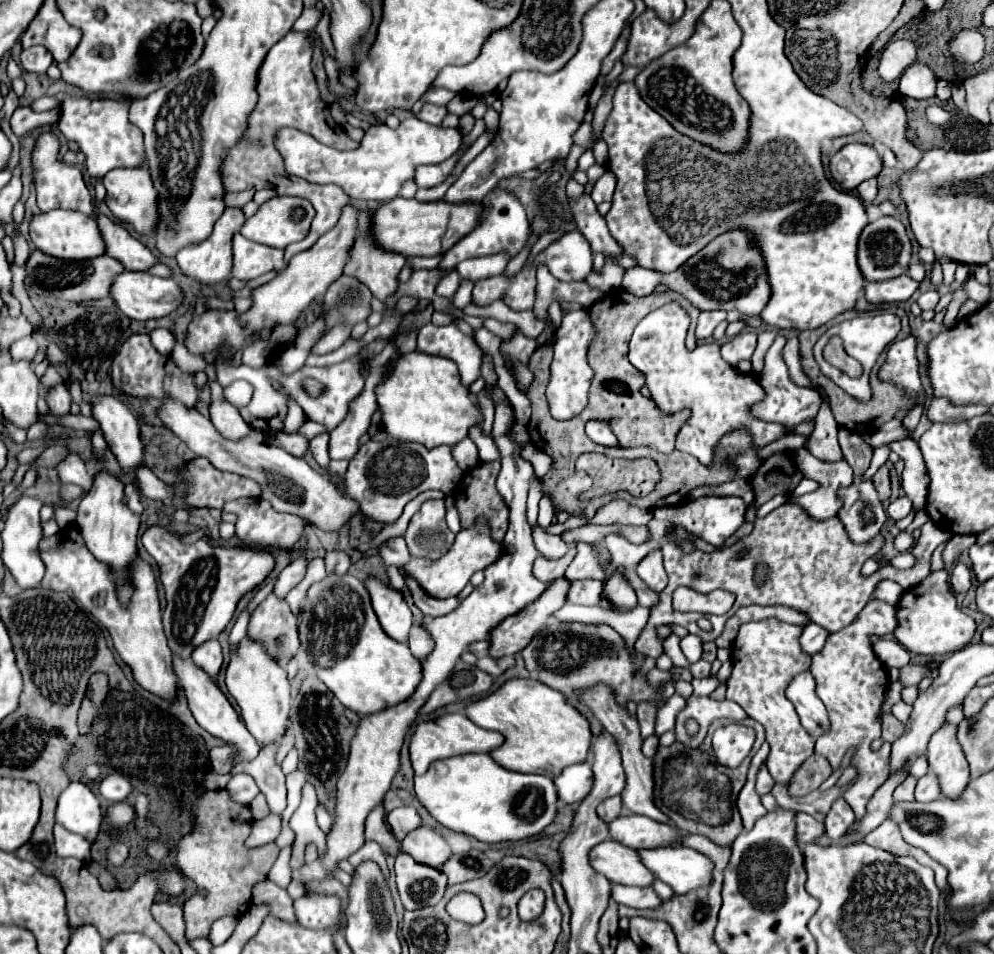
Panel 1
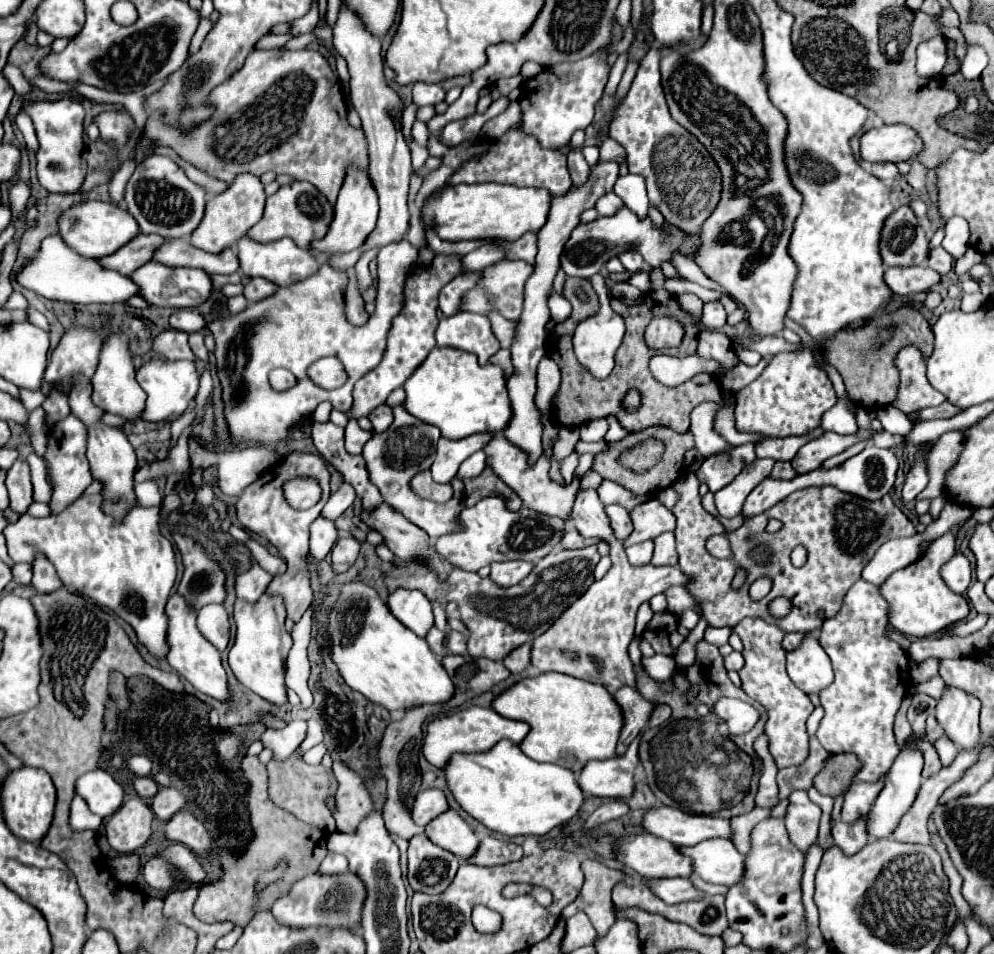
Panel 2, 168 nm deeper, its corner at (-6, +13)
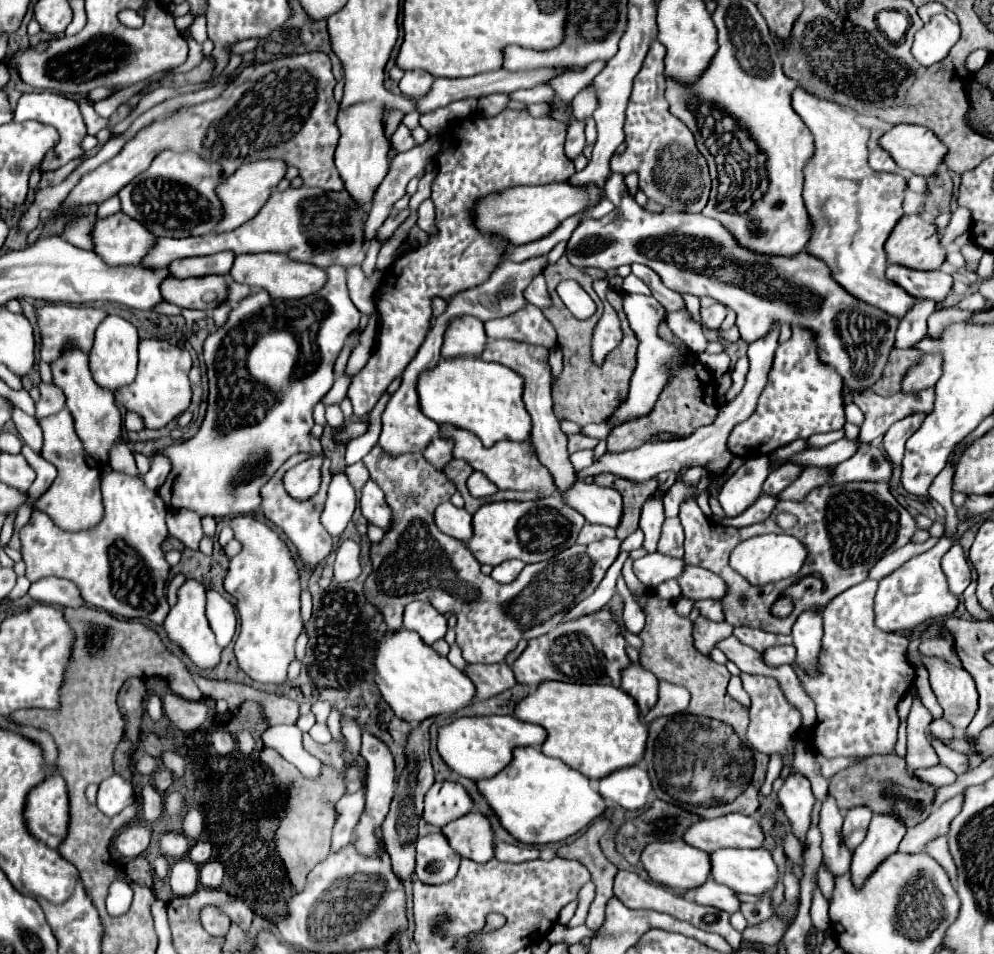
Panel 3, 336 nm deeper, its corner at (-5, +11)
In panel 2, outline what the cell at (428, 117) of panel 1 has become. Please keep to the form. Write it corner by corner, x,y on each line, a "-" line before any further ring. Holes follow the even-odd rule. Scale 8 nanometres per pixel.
415,83
413,103
415,105
435,105
445,99
445,89
439,83

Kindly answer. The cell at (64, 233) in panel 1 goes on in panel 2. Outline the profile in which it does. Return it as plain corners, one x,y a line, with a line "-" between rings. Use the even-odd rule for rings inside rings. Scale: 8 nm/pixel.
103,201
77,203
75,207
67,209
59,219
59,235
63,237
63,241
79,255
91,257
91,259
101,259
115,253
133,237
137,237
137,233
139,233
139,225
127,209
121,209
113,203
103,203

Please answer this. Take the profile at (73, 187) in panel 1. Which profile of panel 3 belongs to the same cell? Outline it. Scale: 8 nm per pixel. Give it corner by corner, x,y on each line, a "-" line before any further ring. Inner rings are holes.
34,91
34,93
24,93
20,99
18,99
18,107
14,111
14,123
24,123
24,121
38,121
38,123
46,123
46,125
54,125
54,129
58,131
60,135
60,141
56,143
56,147
52,151
48,151
46,159
42,161
40,165
40,171
42,173
48,173
48,171
56,171
58,167
74,161
74,159
80,159
84,155
84,149
82,149
82,139
86,137
86,125
82,121
82,113
80,113
80,107
74,99
70,97
64,97
64,95
58,95
58,93
50,93
50,91

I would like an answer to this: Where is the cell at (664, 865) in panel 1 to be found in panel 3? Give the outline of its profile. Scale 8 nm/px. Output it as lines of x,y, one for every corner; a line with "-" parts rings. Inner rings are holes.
718,849
710,853
710,879
736,893
760,895
772,891
778,881
778,869
768,849

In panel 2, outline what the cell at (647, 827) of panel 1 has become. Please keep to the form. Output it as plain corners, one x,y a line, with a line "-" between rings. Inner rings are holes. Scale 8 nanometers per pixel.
653,807
647,811
643,827
647,833
667,839
673,845
689,847
705,839
731,839
731,821
711,815
689,815
673,807

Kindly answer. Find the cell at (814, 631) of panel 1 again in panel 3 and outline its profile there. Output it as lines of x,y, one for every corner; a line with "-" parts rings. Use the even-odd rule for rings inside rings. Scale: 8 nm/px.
778,645
778,647
770,647
762,659
766,665
776,667
776,665
784,665
784,663
792,663
796,655
796,649
792,645

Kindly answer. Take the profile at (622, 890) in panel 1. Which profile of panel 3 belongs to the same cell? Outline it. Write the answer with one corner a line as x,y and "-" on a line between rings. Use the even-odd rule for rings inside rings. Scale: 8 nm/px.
708,879
702,887
686,891
684,895
690,897
698,905
710,905
710,907
722,909
726,913
736,913
738,907
740,907
740,901
736,899
734,891
728,889
728,887
724,887
724,885
714,883
712,879

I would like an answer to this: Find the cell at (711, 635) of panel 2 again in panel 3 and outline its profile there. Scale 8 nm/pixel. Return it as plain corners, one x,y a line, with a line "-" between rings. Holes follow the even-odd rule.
698,617
694,623
694,645
700,649
704,655
710,655
710,651
716,647
718,641
726,639
732,635
732,625
728,623
714,623
704,617

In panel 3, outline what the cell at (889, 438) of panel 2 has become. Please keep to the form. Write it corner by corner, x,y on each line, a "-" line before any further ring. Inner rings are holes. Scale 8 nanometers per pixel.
849,403
844,407
846,421
857,426
861,426
864,421
864,415
860,408
854,403

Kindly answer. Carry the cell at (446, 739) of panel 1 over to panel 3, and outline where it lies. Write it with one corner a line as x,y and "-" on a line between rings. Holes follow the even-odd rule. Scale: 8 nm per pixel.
488,715
488,717
460,717
450,725
438,729
438,753
444,763
468,779
492,777
512,759
512,749
518,745
536,745
544,743
546,731
540,725
518,721
512,715

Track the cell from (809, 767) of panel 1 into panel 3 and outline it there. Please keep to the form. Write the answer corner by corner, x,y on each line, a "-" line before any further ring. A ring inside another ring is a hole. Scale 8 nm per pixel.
870,755
842,769
830,779
828,795
836,799
842,811
850,807
866,805
874,813
898,815
900,819
904,819
908,827
914,827
918,821
930,815
932,799
934,799
934,791
926,783
920,783
918,779
910,777
904,759
898,755

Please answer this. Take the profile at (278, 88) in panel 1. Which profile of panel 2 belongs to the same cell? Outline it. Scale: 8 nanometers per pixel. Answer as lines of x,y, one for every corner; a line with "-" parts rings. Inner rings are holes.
253,51
237,73
209,93
205,103
213,107
213,115
189,129
165,123
163,109
151,111
133,149
135,163
145,161
159,143
225,183
239,173
287,173
315,185
331,203
337,199
349,163
367,169
365,135
347,123
341,83
319,51

